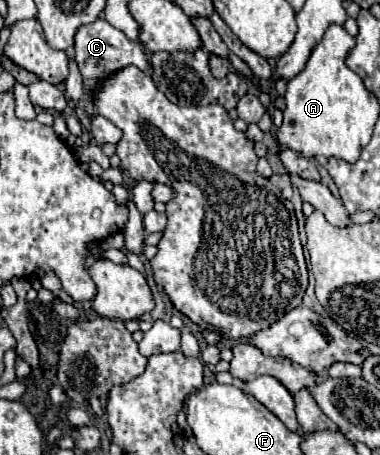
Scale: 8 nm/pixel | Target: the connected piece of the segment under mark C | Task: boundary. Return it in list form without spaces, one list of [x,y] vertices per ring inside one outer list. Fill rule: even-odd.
[[[96,19],[94,23],[80,27],[80,31],[76,33],[74,49],[76,49],[76,61],[82,71],[88,97],[92,97],[92,91],[96,91],[96,87],[100,85],[100,79],[104,79],[104,75],[112,75],[114,71],[118,71],[126,65],[136,65],[142,71],[148,67],[148,57],[142,51],[142,47],[138,43],[132,43],[124,35],[124,31],[112,27],[106,19]]]

